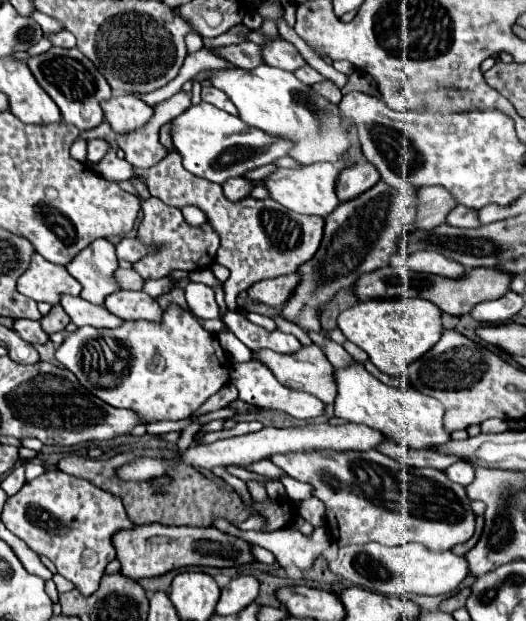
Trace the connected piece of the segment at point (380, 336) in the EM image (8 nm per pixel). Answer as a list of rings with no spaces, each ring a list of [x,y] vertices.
[[[369,299],[345,309],[339,319],[339,329],[343,335],[359,345],[371,359],[371,363],[391,377],[405,377],[405,367],[427,353],[443,333],[441,311],[431,301],[423,299]]]

